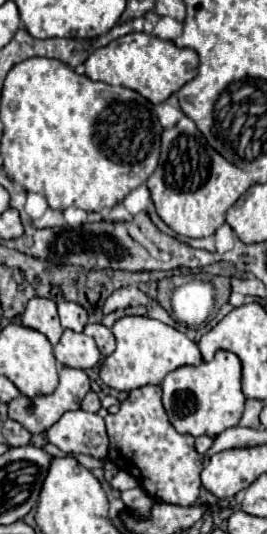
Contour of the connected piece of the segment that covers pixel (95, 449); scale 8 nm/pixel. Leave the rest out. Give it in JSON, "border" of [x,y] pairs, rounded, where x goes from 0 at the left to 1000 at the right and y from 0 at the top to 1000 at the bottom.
{"border":[[[251,770],[184,807],[184,830],[213,833],[228,845],[266,852],[348,852],[393,860],[401,852],[401,811],[393,792],[363,773],[326,770]]]}

